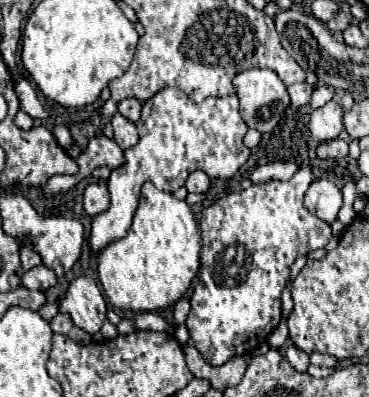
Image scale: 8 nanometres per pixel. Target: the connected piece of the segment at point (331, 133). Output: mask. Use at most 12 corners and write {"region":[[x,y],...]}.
{"region":[[335,101],[309,117],[311,137],[319,143],[337,139],[343,109]]}

